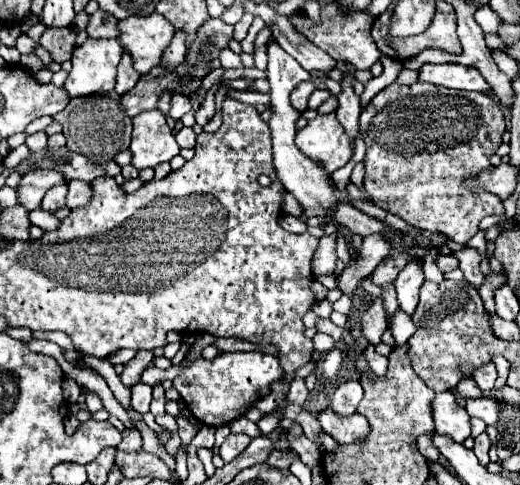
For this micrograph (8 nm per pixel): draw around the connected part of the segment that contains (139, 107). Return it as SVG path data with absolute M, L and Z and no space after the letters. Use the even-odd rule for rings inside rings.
M208 17L208 19L200 25L200 29L196 31L196 39L192 41L190 49L186 51L182 63L178 63L174 69L166 69L166 67L162 67L162 65L154 67L150 73L146 73L146 75L140 77L140 81L136 83L136 87L134 87L132 91L128 91L128 93L122 95L120 103L126 105L126 113L128 113L130 117L134 117L134 115L138 115L140 111L154 109L154 107L158 105L158 101L160 101L160 97L162 97L164 91L170 91L170 95L184 95L184 87L186 87L186 85L190 85L192 81L202 81L202 79L210 73L210 61L212 61L212 59L218 59L218 57L220 57L220 51L228 47L228 41L234 37L232 33L234 33L234 25L228 25L228 23L224 23L222 19L212 19L212 17Z

